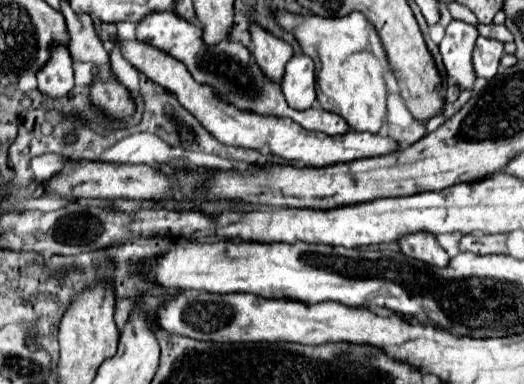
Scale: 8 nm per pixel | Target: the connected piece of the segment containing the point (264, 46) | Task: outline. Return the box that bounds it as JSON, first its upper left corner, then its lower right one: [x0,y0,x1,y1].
[249,22,293,82]

